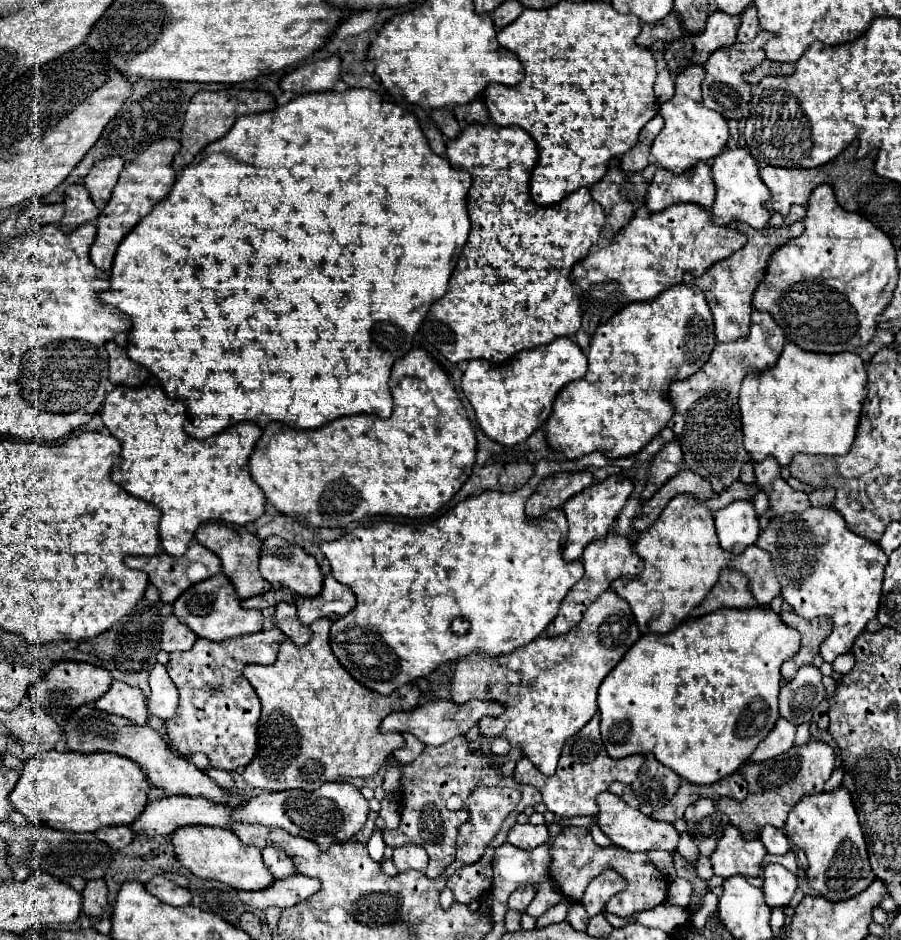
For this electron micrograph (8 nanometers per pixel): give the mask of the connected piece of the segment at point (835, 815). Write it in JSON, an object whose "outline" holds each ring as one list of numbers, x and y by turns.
{"outline":[[840,785,834,791,802,797,786,821,790,841,808,857,810,885,830,901,842,901,864,891,876,877,868,865,868,851,850,791]]}

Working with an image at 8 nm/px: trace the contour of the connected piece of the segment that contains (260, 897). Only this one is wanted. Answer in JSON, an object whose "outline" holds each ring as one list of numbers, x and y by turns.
{"outline":[[306,875,290,877,288,881,276,879,276,885,270,885,268,889,260,891,240,891,240,899,256,909,268,909,268,907,294,907,300,901,306,901,310,895,314,895,320,889,320,881]]}

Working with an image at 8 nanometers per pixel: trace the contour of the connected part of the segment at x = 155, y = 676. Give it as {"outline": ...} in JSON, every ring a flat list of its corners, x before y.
{"outline":[[156,663,150,671,150,691,150,715,156,715,160,719,172,719,176,715,180,695,174,681,168,677,166,667,160,663]]}

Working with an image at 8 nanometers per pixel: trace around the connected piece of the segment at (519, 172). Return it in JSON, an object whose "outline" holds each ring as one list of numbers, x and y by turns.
{"outline":[[494,123,488,125,468,125,456,139,450,139,446,143,446,157,450,161,450,165,456,170,468,171,472,175,472,187,468,191,468,213,470,213,470,221,472,221,472,229,468,235,468,241,458,257,458,263,452,271,450,283,448,283,448,291,444,293,442,299,438,299,436,303,432,303,428,315,422,321,422,333,424,337,450,361,450,363,458,363,458,361,470,361,470,359,486,359,492,363,504,363,508,361,514,353,524,351,524,349,532,349,532,347,540,347,540,345,548,345,552,343,556,337,570,337,580,329,582,317,580,317,580,299,576,295,574,283,570,281,570,271,572,265,576,261,580,261,582,257,586,257,590,253,590,249,598,243,600,239,600,229,604,225,604,209,592,199,590,191,578,189,576,193,570,193,568,197,564,197,564,201,556,203,556,205,536,205,530,197,530,177,532,171,538,161,538,147,536,141,532,141,532,137,522,129,522,127,498,127]]}

